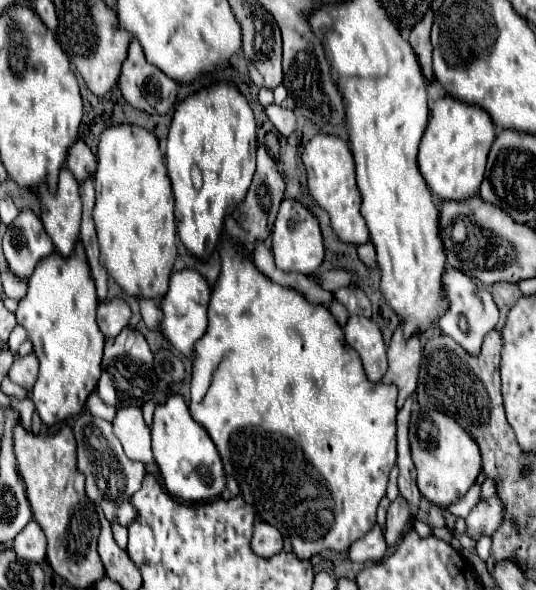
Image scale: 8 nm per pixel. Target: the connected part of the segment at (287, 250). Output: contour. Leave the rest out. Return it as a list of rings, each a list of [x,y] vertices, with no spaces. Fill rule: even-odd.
[[[294,199],[282,201],[276,223],[274,223],[274,231],[272,231],[272,253],[274,253],[278,269],[296,271],[306,277],[312,277],[318,271],[318,267],[322,265],[324,241],[322,241],[320,225],[318,225],[316,217],[310,213],[310,209],[306,209],[302,203],[298,203]]]

